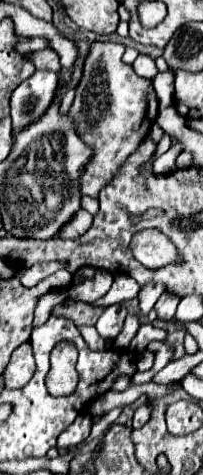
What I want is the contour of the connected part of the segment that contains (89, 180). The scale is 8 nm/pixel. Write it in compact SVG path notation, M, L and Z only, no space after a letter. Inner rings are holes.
M91 43L83 63L81 81L75 87L73 105L67 113L81 141L85 141L89 149L93 149L93 157L79 177L81 195L99 195L99 191L115 177L117 169L121 169L121 161L125 161L125 157L129 157L129 153L133 153L133 149L137 149L137 145L147 137L159 113L159 101L153 91L151 79L139 77L131 65L123 63L123 53L125 45L121 43Z

